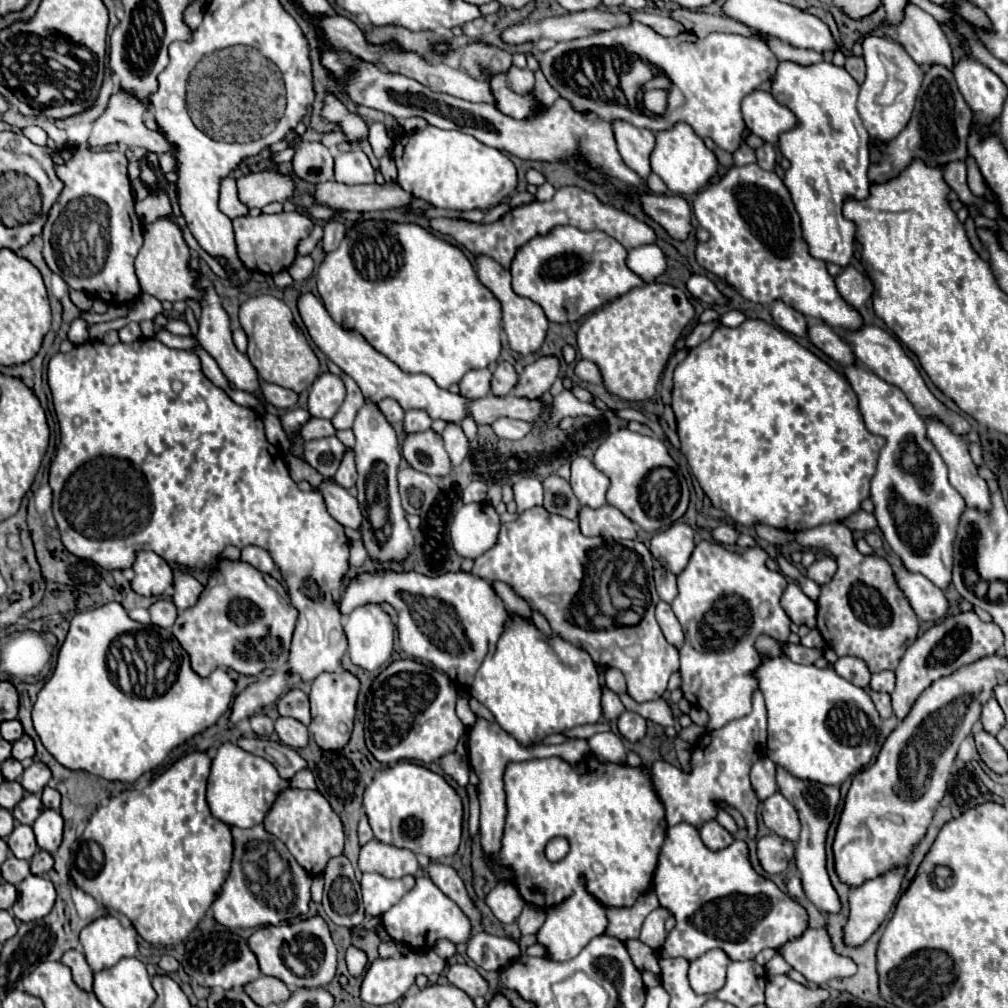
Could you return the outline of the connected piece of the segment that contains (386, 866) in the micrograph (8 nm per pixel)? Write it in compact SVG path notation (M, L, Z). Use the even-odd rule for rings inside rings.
M370 840L360 850L358 868L362 872L378 872L386 878L402 878L406 874L414 876L420 866L412 850Z

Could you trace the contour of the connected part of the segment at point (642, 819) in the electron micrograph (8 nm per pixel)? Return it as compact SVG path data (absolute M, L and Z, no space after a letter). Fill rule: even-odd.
M586 756L574 768L560 758L528 760L508 764L504 784L508 818L502 836L502 852L496 860L514 870L514 884L528 904L540 908L560 904L572 894L580 876L586 876L590 894L606 906L632 906L636 898L652 886L658 850L666 836L666 820L646 766L630 768L626 764L598 762L594 756ZM556 836L566 838L570 844L570 852L562 862L550 862L544 854L546 844ZM594 862L598 862L602 870L592 870Z

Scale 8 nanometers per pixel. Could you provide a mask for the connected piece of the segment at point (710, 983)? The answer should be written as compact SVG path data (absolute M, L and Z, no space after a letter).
M714 948L690 962L688 970L688 980L690 986L696 994L714 994L724 986L726 980L726 966L728 966L728 956Z

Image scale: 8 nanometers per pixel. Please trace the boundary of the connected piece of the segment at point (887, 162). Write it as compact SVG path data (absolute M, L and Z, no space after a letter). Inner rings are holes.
M932 66L924 72L922 88L918 94L918 102L914 108L914 114L908 122L908 126L900 132L898 138L894 138L886 150L880 162L872 164L868 168L868 182L880 184L890 180L890 174L900 174L908 162L922 160L922 162L954 162L966 158L966 140L968 140L968 124L972 122L972 110L964 102L956 82L954 74L946 70L944 66Z

